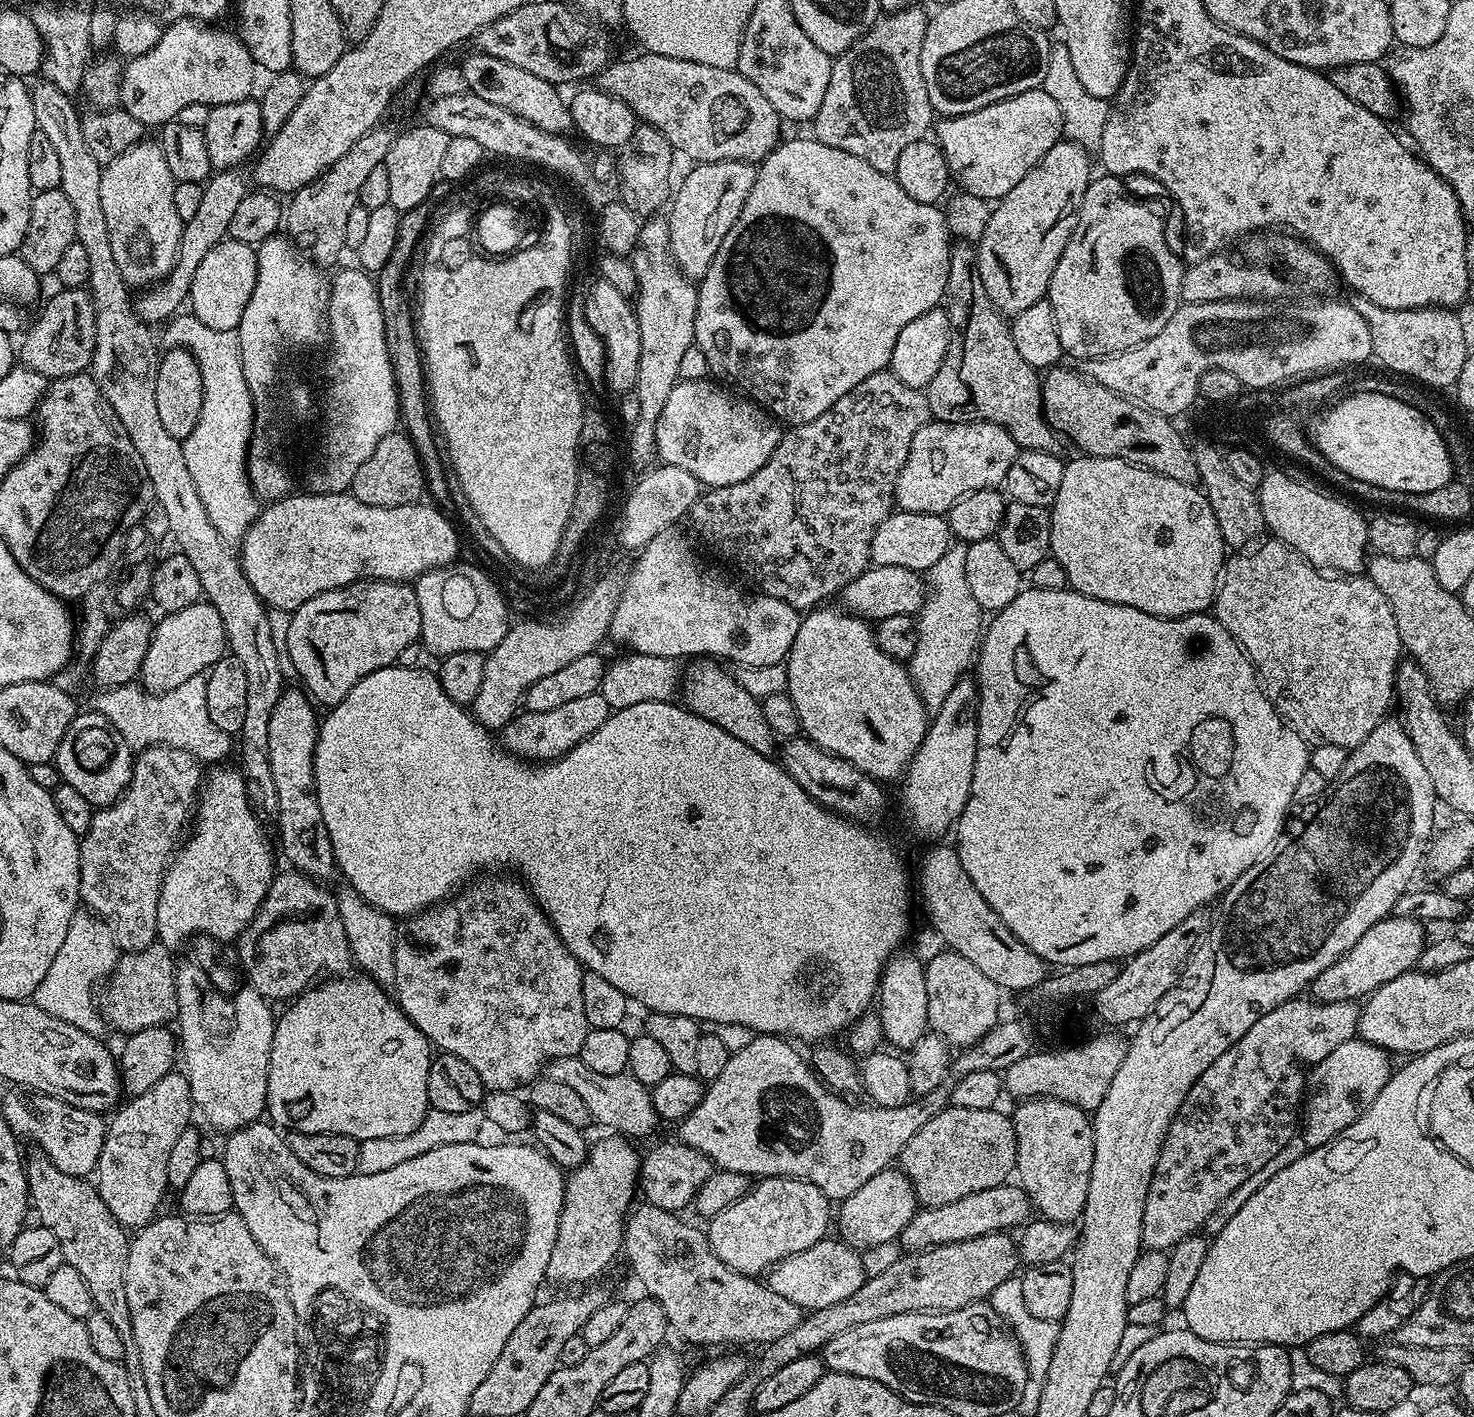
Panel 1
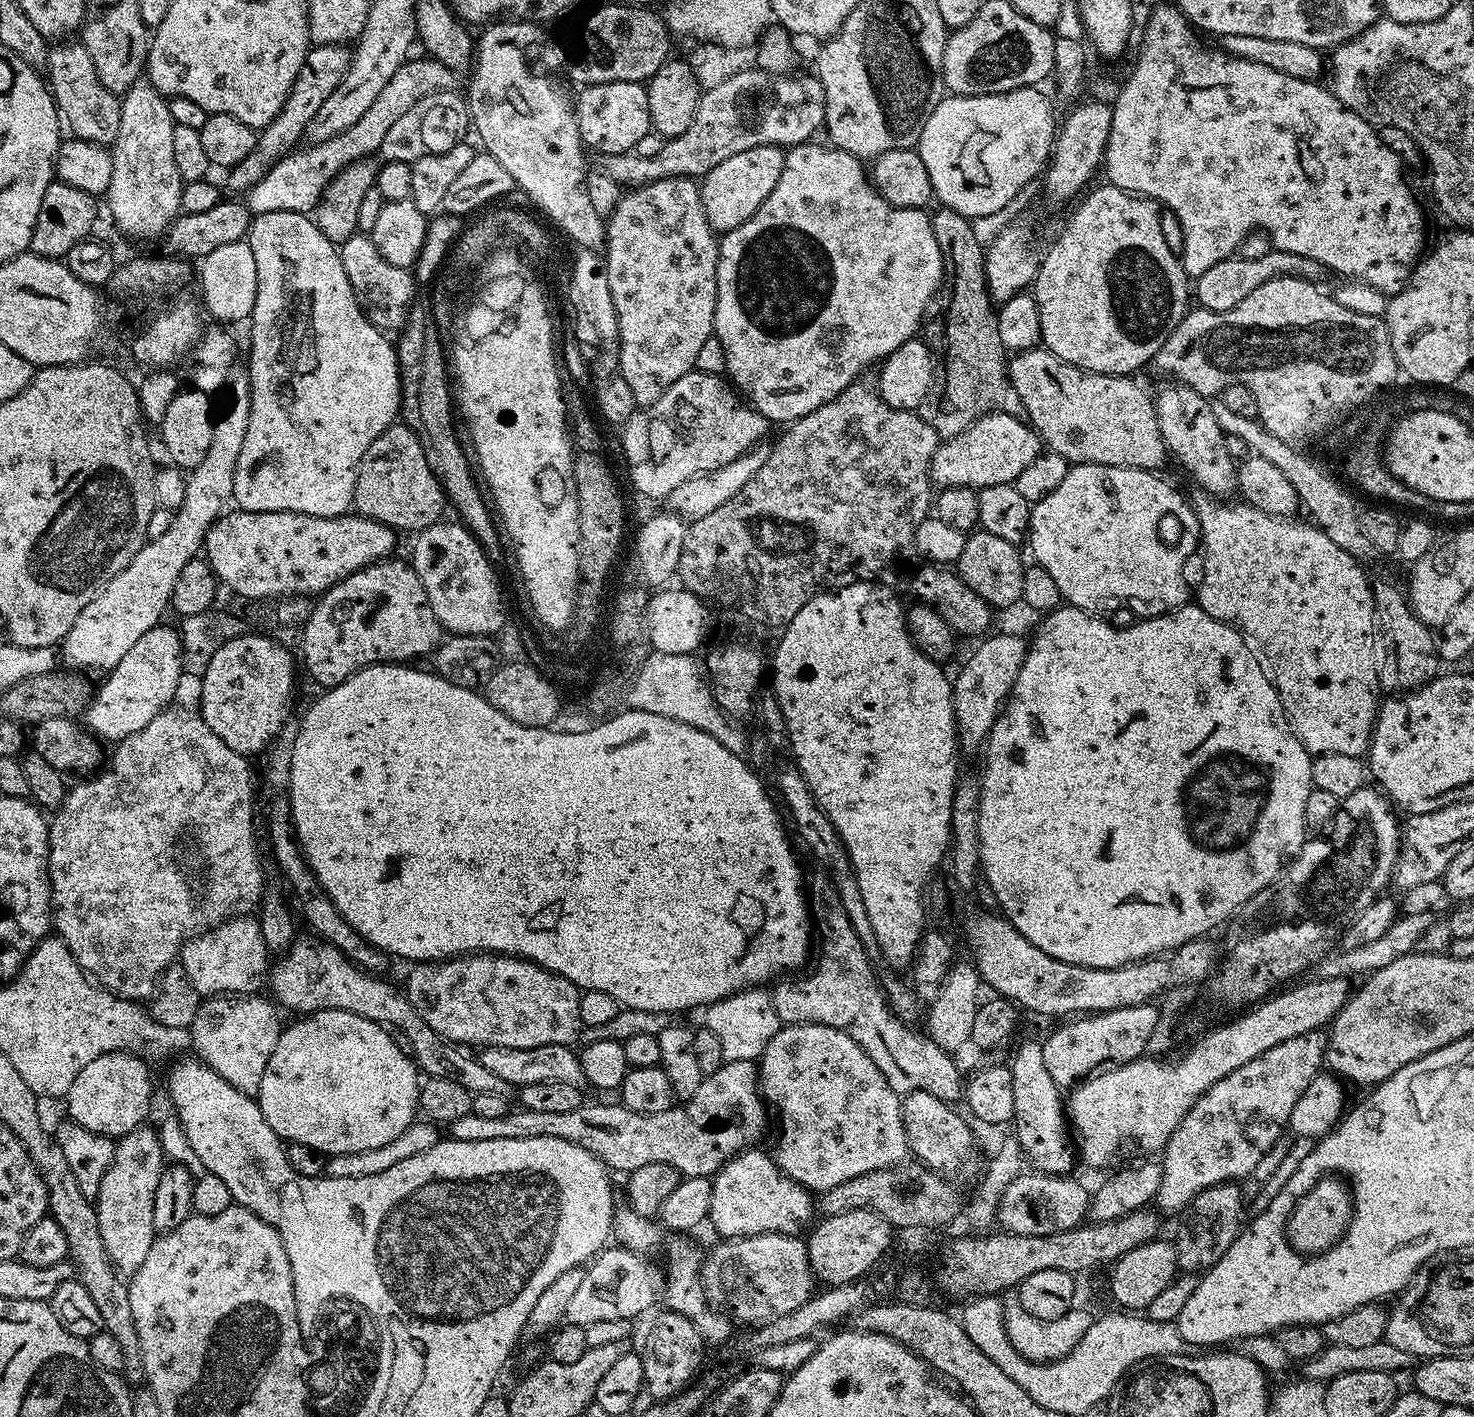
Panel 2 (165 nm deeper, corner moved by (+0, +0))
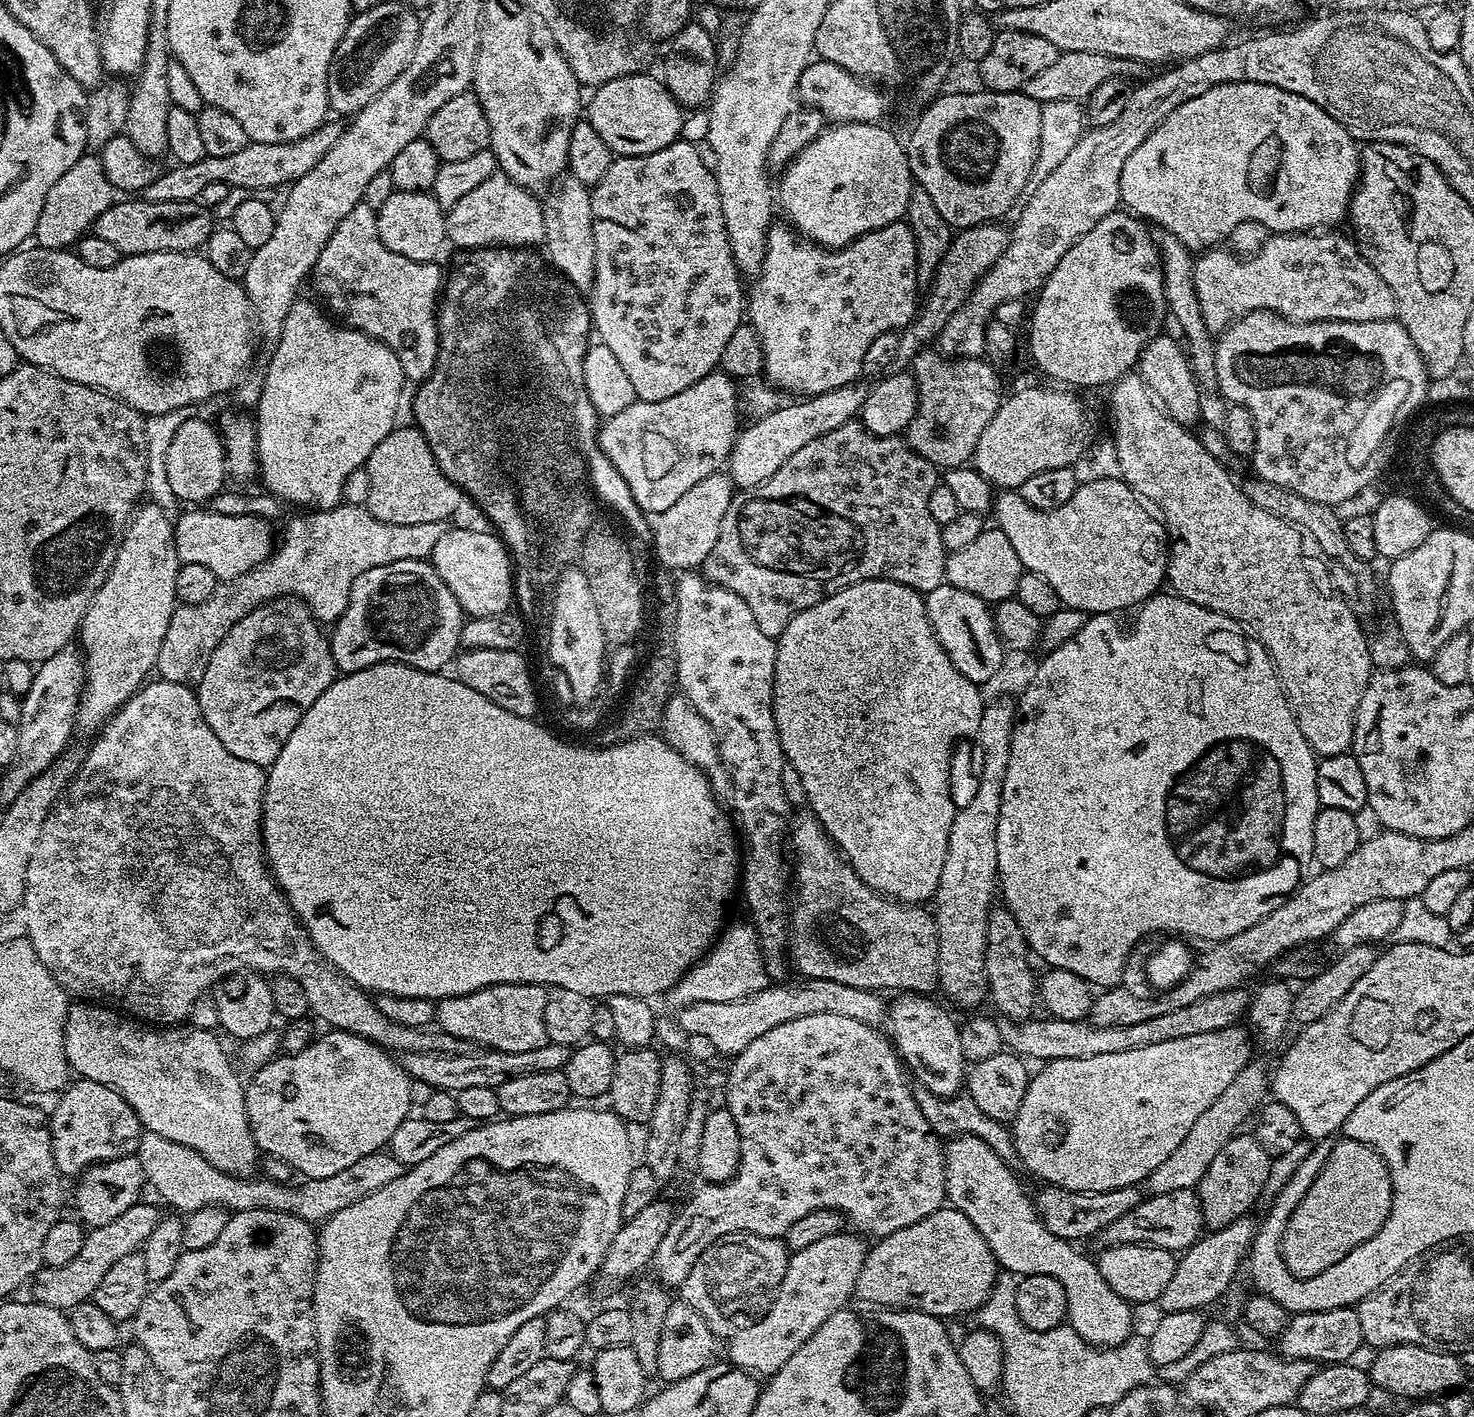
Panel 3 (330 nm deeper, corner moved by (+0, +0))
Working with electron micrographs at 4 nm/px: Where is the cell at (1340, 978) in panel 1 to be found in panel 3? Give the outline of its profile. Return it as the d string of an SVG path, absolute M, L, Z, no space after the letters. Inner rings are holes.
M1233 1026L1222 1030L1210 1030L1210 1034L1193 1034L1190 1038L1174 1038L1174 1042L1158 1042L1158 1046L1142 1046L1142 1050L1122 1050L1122 1054L1097 1054L1095 1058L1058 1058L1047 1061L1041 1067L1044 1068L1041 1072L1031 1073L1028 1089L1022 1098L1022 1106L1018 1106L1018 1114L1010 1124L1012 1141L1016 1147L1019 1163L1021 1165L1024 1163L1038 1179L1044 1180L1040 1182L1045 1185L1079 1192L1118 1190L1122 1186L1139 1185L1147 1181L1148 1175L1158 1170L1158 1166L1162 1166L1162 1162L1166 1162L1166 1158L1170 1158L1170 1154L1178 1150L1182 1138L1190 1134L1190 1126L1194 1126L1194 1122L1198 1122L1198 1118L1202 1118L1202 1114L1210 1110L1210 1102L1214 1102L1214 1098L1218 1098L1218 1094L1222 1094L1222 1090L1230 1086L1230 1081L1236 1077L1238 1070L1242 1070L1242 1066L1246 1066L1249 1060L1253 1059L1253 1033L1249 1032L1244 1029L1244 1026Z

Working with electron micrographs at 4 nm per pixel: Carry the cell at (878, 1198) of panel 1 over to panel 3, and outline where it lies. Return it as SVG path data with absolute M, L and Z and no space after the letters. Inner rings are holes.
M845 1230L822 1238L806 1250L791 1253L786 1274L776 1291L776 1297L764 1315L748 1328L735 1332L727 1341L728 1356L735 1367L760 1378L771 1377L810 1339L839 1308L853 1299L862 1262L868 1256L869 1245L855 1231Z

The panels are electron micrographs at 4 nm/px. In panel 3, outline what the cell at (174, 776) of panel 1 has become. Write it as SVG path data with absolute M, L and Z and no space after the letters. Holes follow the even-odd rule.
M153 679L151 682L145 683L141 688L129 698L120 708L116 709L111 719L107 721L99 729L96 741L92 744L92 749L88 752L88 757L85 755L80 761L80 767L77 768L72 781L68 783L64 793L56 800L56 805L50 810L50 814L46 818L46 822L42 822L42 834L38 834L38 846L34 846L34 855L30 857L30 866L26 866L26 882L24 883L24 899L22 901L22 913L24 912L24 932L23 935L34 946L34 952L38 954L38 958L42 958L42 964L46 966L46 970L50 970L50 974L54 974L54 978L64 989L68 991L69 997L79 998L84 1002L99 1002L101 1005L107 1006L121 1014L127 1014L131 1019L137 1022L143 1022L148 1026L176 1026L181 1022L187 1021L192 1015L192 1007L196 1000L201 999L209 990L215 988L216 983L224 979L226 970L247 970L249 972L259 972L261 974L283 974L294 978L294 982L298 982L298 986L302 986L302 990L306 994L306 1002L308 1003L309 1013L314 1017L317 1016L320 1020L325 1020L328 1023L329 1029L337 1032L349 1032L350 1034L358 1034L362 1038L366 1038L372 1044L379 1044L381 1048L389 1050L394 1054L403 1054L406 1052L445 1052L446 1054L466 1054L473 1051L474 1045L469 1040L462 1038L454 1038L454 1034L446 1034L437 1030L435 1027L429 1026L426 1028L415 1028L414 1026L402 1026L399 1022L390 1022L390 1018L386 1018L382 1014L382 1010L378 1010L375 999L363 988L358 988L350 982L350 978L346 978L335 968L334 965L328 963L320 951L312 945L312 940L308 937L308 932L300 924L300 919L296 916L295 910L288 904L288 899L285 898L283 892L276 884L276 880L272 877L268 866L267 859L264 854L264 838L262 835L262 821L264 819L264 791L266 790L266 782L268 774L265 769L260 768L254 762L245 762L243 758L234 758L234 754L230 754L230 750L226 750L226 746L222 746L222 742L218 742L214 730L210 730L210 726L204 721L204 715L200 709L199 695L189 685L179 684L178 682L170 682L169 680Z

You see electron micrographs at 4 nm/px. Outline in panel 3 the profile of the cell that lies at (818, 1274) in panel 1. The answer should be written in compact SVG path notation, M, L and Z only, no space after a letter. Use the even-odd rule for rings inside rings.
M749 1232L726 1234L702 1250L698 1262L694 1262L694 1270L690 1270L686 1282L679 1285L679 1299L702 1314L713 1336L731 1338L738 1330L759 1320L771 1306L786 1274L789 1255L787 1244L775 1236Z

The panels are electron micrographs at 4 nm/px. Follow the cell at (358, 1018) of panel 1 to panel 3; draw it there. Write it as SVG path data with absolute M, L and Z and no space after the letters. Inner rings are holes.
M328 1030L325 1033L325 1036L318 1037L313 1044L306 1045L301 1052L292 1052L289 1056L281 1054L276 1059L271 1060L266 1066L255 1069L253 1076L256 1077L250 1082L247 1081L244 1089L246 1114L250 1122L250 1130L254 1134L254 1142L257 1149L261 1153L274 1158L282 1158L282 1162L289 1164L299 1175L301 1172L301 1177L310 1180L330 1178L334 1174L341 1172L341 1170L346 1170L346 1166L358 1162L358 1158L366 1158L366 1154L374 1154L381 1151L391 1141L394 1130L398 1130L398 1126L403 1120L409 1119L410 1111L408 1112L408 1107L412 1104L412 1088L414 1089L413 1081L408 1073L379 1044L372 1044L366 1038L362 1038L358 1034L350 1034L349 1032Z

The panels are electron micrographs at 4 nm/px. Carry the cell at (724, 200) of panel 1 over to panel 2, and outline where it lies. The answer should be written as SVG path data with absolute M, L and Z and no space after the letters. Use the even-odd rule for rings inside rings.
M779 144L770 146L754 146L754 150L742 150L742 154L734 154L726 158L703 177L700 184L702 206L706 210L706 218L712 229L723 234L742 226L756 213L758 206L770 198L770 190L778 186L778 178L782 178L782 166L786 152Z

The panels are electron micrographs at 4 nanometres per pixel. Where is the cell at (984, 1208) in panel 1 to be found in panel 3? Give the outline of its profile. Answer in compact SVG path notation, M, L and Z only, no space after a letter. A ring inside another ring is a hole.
M1135 1184L1101 1192L1079 1192L1051 1186L1044 1186L1041 1189L1040 1193L1035 1193L1034 1203L1042 1223L1051 1234L1071 1242L1088 1240L1091 1236L1092 1239L1099 1237L1100 1232L1106 1230L1110 1222L1114 1222L1114 1218L1122 1218L1122 1214L1134 1210L1134 1206L1138 1206L1142 1199L1142 1192L1139 1192L1141 1189Z

